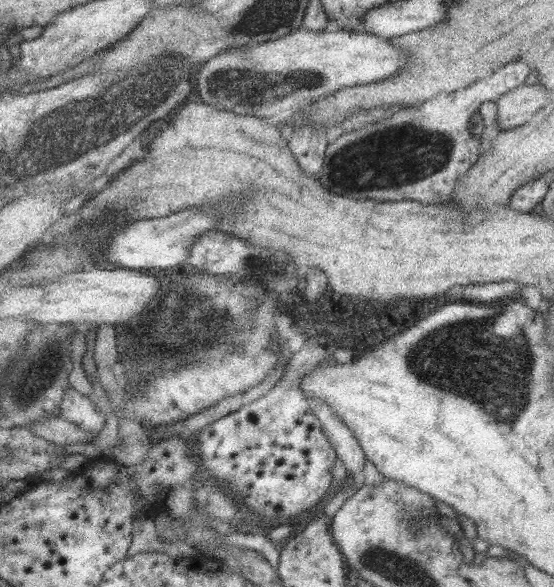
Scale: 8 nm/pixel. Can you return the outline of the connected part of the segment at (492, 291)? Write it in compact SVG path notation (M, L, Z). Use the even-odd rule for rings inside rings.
M514 281L478 282L472 285L462 285L460 295L466 301L486 303L486 301L502 299L502 297L514 299L520 295L523 287L522 283L514 283Z

